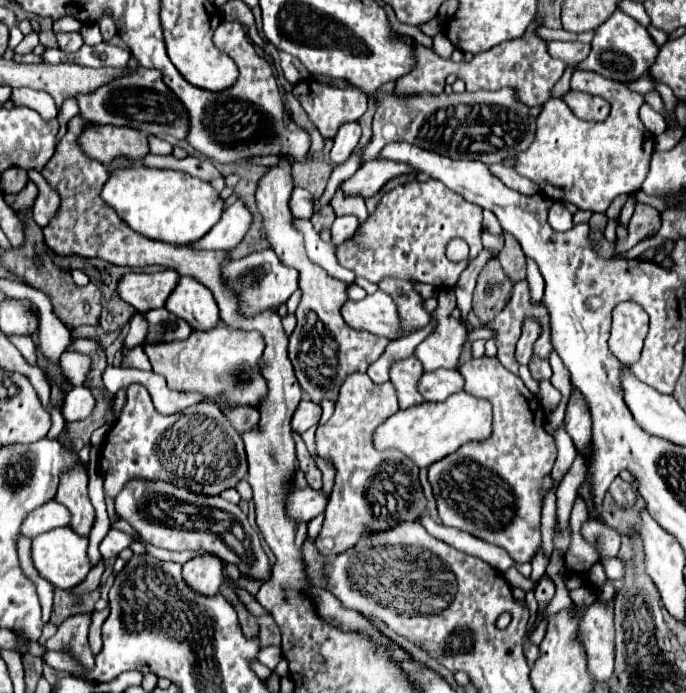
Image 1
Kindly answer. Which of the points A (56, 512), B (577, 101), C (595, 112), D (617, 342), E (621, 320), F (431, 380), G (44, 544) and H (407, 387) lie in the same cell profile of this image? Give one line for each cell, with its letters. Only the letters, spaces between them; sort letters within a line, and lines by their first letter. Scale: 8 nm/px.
A
B C
D E
F
G
H

